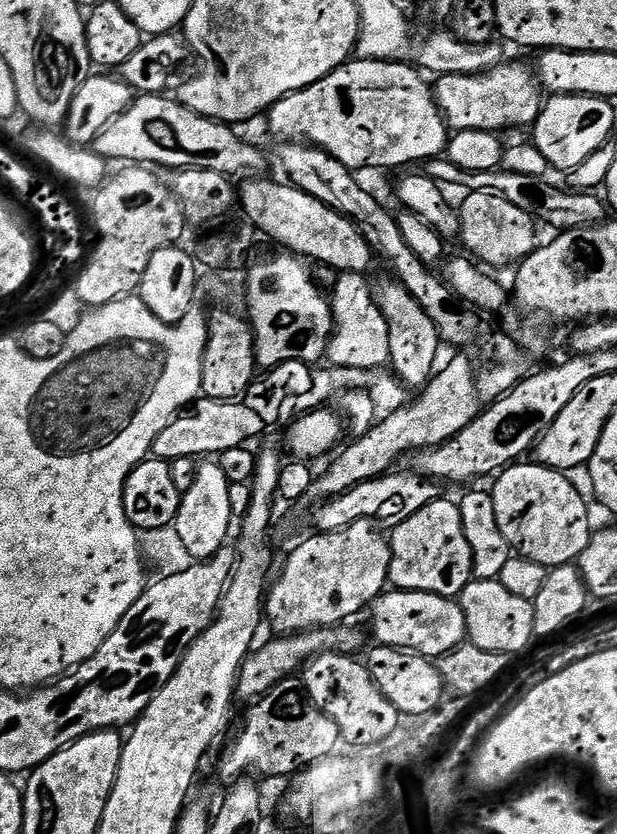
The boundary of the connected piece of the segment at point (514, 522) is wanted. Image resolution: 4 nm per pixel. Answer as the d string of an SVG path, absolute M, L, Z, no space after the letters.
M517 462L503 469L495 477L496 485L490 488L494 498L494 515L498 517L498 530L502 530L502 538L506 538L515 555L525 556L530 562L538 562L549 570L579 561L594 531L594 525L588 521L587 502L580 497L579 490L568 481L565 473L555 472L544 464L524 463L528 462Z

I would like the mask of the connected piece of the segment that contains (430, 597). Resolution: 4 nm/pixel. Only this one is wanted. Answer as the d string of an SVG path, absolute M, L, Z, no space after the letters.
M388 590L370 605L372 636L377 645L385 648L403 648L419 656L439 658L465 643L466 614L462 614L455 599L425 592Z

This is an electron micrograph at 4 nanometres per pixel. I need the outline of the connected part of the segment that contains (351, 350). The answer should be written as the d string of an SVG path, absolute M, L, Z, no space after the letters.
M341 272L335 277L336 289L330 292L332 306L332 336L328 339L326 360L334 368L353 368L354 370L380 370L390 361L390 330L386 318L372 297L372 284L364 281L365 277L358 272Z

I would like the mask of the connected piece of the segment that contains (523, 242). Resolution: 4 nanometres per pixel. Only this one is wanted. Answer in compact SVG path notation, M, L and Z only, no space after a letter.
M468 192L464 205L459 205L460 231L462 241L468 248L488 248L488 260L494 267L503 264L519 265L538 247L536 240L537 221L526 210L518 210L506 202L506 198L498 198L493 192Z

